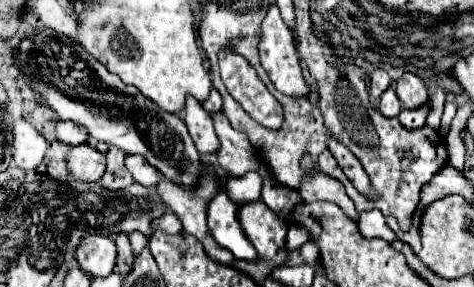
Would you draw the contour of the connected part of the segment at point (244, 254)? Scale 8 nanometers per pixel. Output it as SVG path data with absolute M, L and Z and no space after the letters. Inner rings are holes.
M220 192L210 198L207 225L214 240L222 248L228 248L238 260L256 260L256 250L238 222L238 204L234 204L228 194Z

